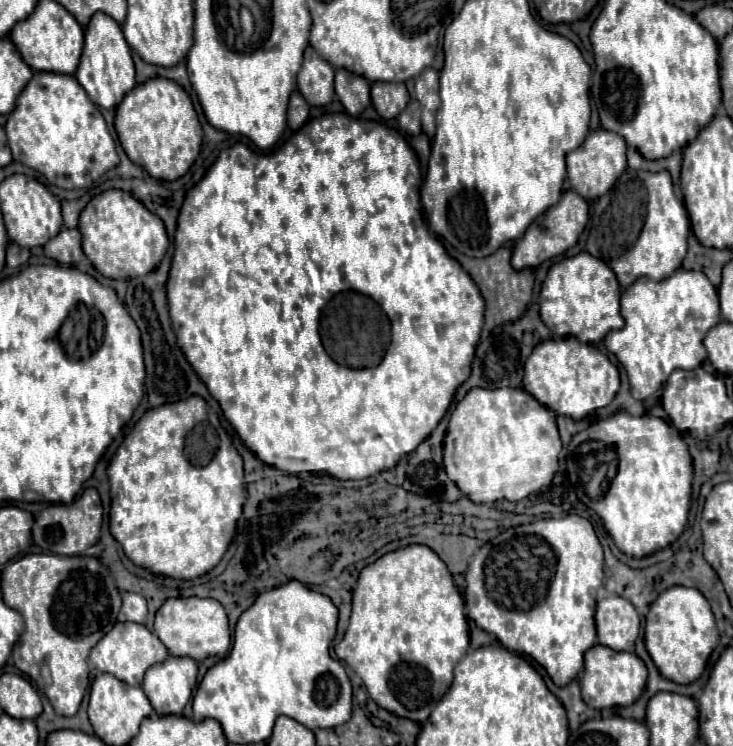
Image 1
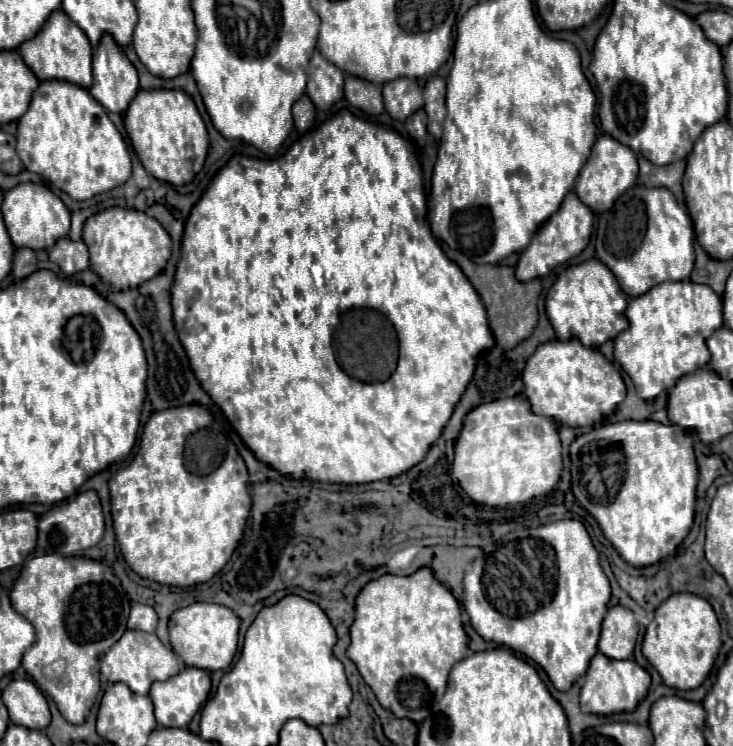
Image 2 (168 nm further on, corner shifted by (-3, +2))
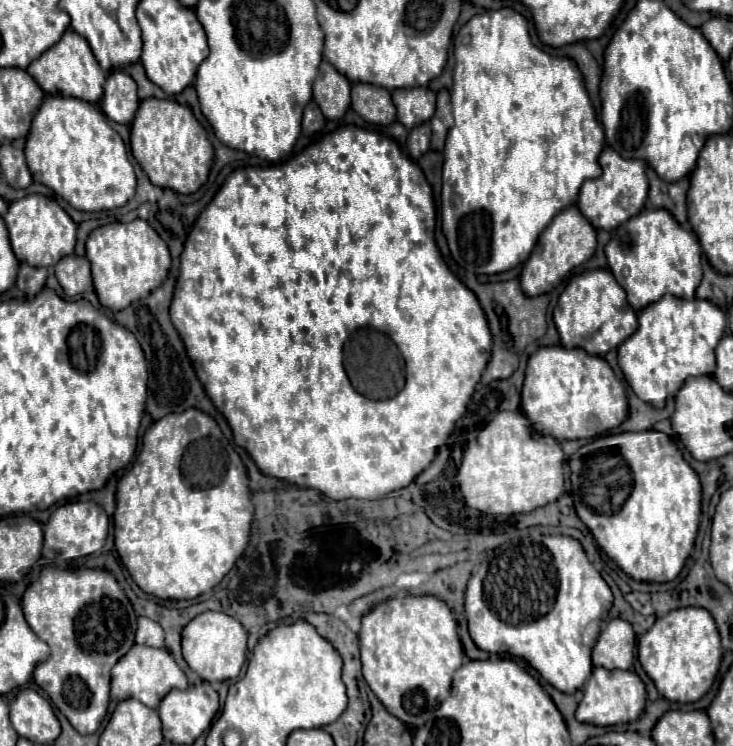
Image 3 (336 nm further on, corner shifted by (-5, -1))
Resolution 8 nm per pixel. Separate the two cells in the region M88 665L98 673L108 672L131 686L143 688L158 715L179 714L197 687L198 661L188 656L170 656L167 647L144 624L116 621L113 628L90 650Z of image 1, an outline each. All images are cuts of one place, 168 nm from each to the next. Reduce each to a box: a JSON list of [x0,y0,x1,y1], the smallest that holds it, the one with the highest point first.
[[88,621,167,686],[141,655,198,715]]

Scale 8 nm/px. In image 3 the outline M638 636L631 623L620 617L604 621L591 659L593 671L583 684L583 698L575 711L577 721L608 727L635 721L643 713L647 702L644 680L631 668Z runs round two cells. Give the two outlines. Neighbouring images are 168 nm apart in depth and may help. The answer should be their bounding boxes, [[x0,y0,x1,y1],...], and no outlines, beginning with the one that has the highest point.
[[592,617,638,670],[575,666,648,727]]

